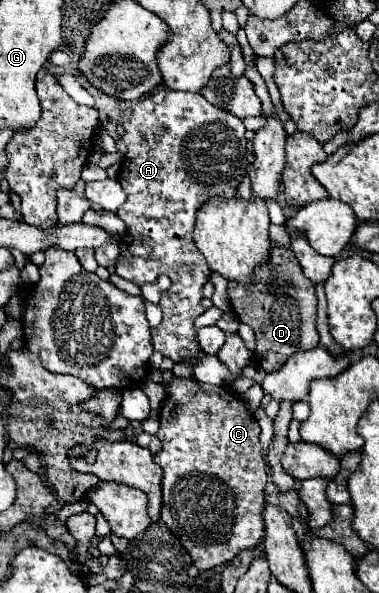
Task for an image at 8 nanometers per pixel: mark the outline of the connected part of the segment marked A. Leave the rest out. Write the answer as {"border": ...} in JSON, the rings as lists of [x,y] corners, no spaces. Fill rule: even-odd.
{"border":[[[159,89],[151,97],[141,97],[133,105],[133,117],[123,123],[123,143],[129,147],[119,181],[127,193],[127,201],[117,211],[117,215],[127,223],[127,231],[121,237],[121,255],[115,265],[115,273],[123,279],[133,281],[135,285],[143,285],[147,281],[155,281],[159,275],[167,275],[171,279],[171,287],[163,293],[159,307],[163,311],[163,323],[153,331],[153,347],[161,351],[165,357],[171,357],[175,363],[183,357],[197,357],[199,343],[193,331],[193,321],[205,311],[201,303],[201,287],[209,281],[209,267],[205,265],[205,257],[193,245],[193,227],[195,213],[207,197],[233,197],[237,185],[247,173],[245,159],[245,127],[239,117],[233,113],[211,105],[201,93],[185,93]]]}

